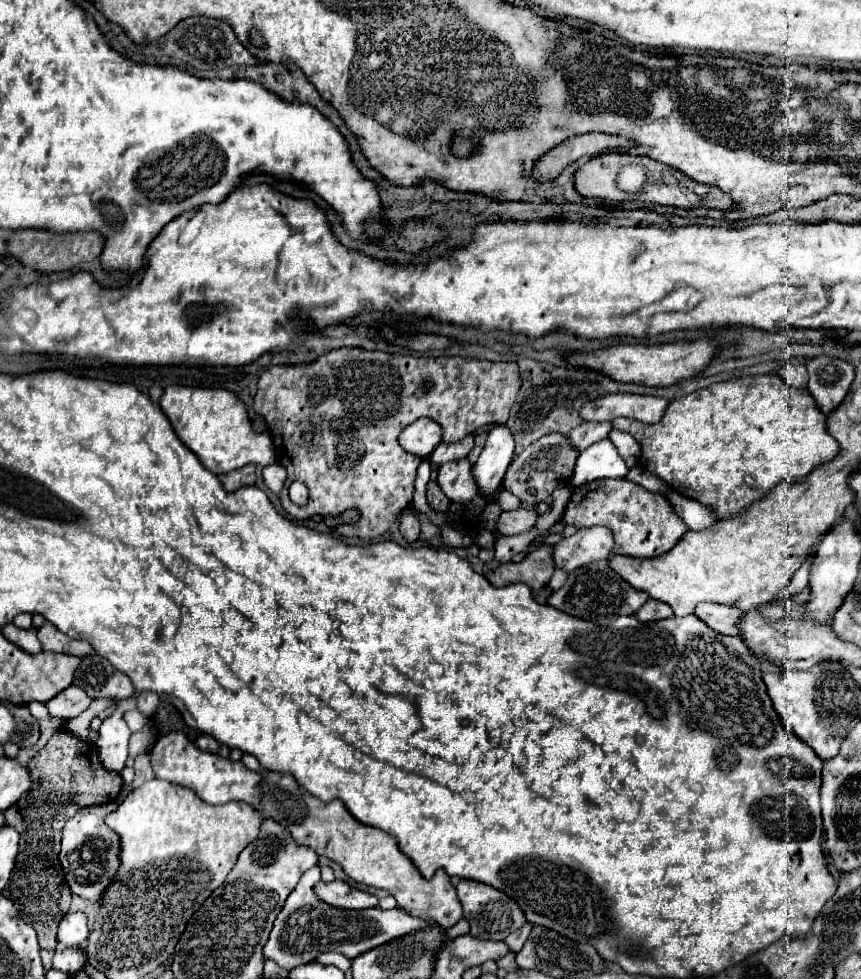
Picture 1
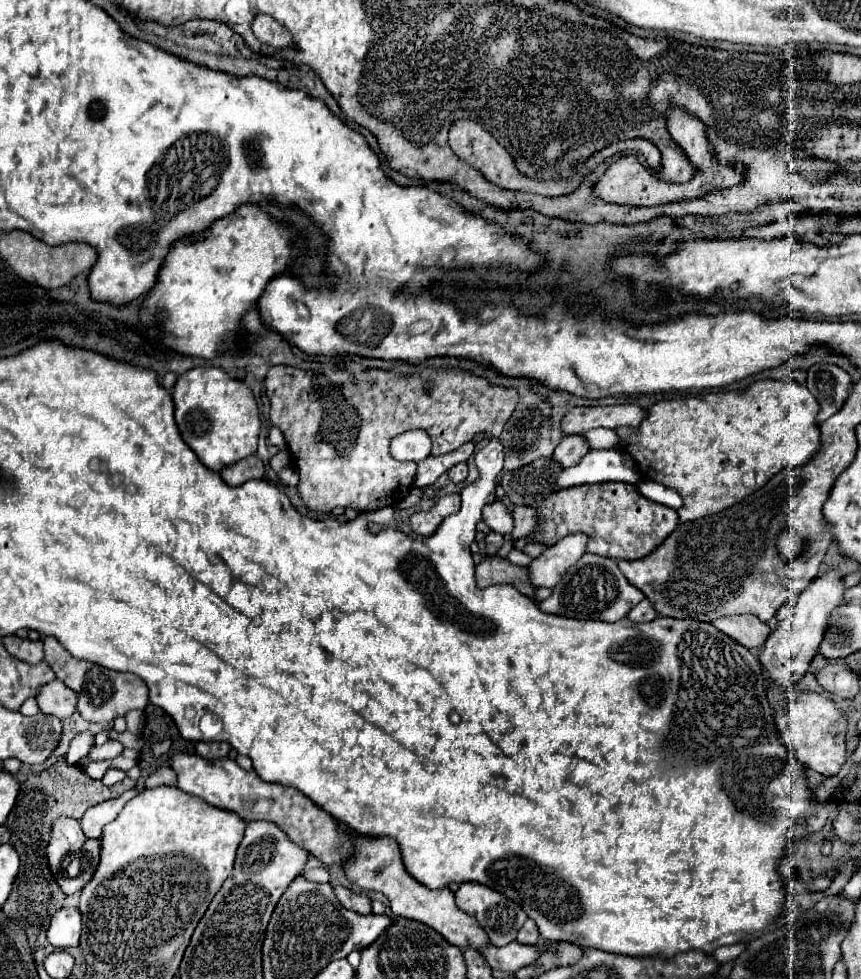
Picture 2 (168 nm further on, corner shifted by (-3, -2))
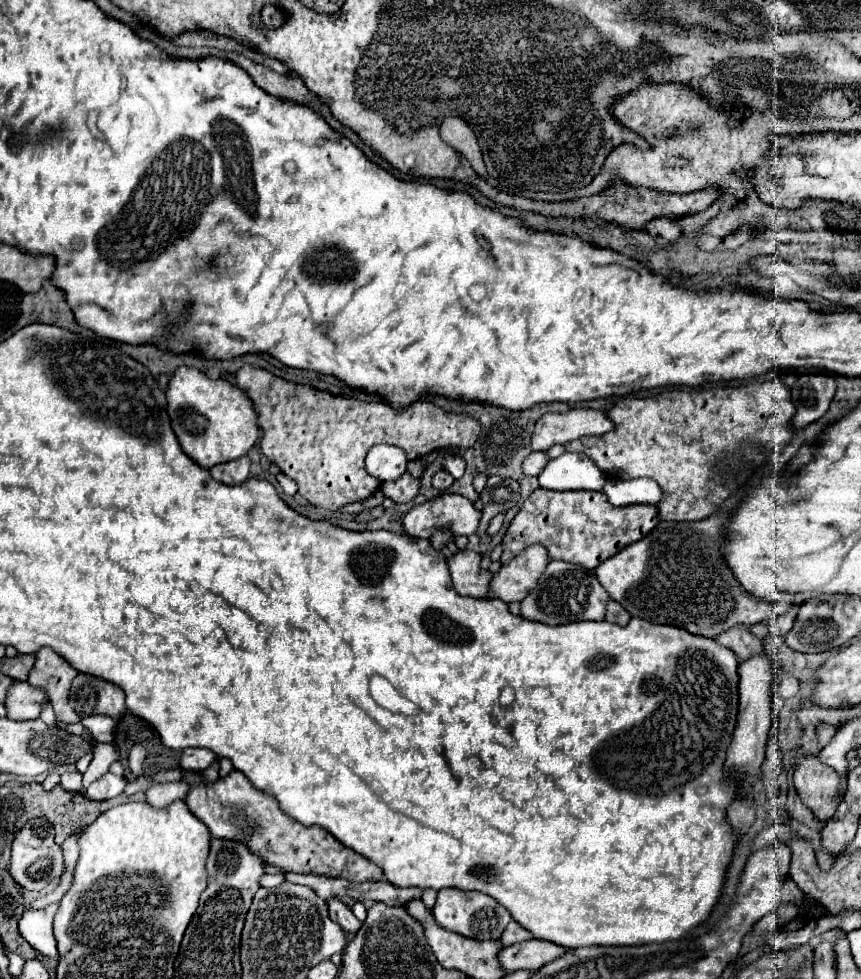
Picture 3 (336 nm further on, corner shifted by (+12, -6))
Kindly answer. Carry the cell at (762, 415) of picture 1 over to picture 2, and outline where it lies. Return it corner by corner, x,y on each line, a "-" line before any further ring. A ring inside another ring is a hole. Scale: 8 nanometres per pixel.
759,380
745,390
699,394
691,398
659,400
647,410
639,428
617,428
619,450
625,450
639,466
643,478
679,490
683,506
677,510
679,520
697,520
731,508
757,488
761,488
775,472
789,466
803,466
815,450
821,448
821,432
817,424
819,404
807,392
807,386
795,380

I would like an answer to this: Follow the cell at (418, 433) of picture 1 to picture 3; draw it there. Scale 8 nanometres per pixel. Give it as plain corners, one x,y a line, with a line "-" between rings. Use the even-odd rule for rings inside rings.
378,444
378,446
372,446
366,456
368,472
382,482
400,478
406,472
406,466
408,466
408,456
398,446

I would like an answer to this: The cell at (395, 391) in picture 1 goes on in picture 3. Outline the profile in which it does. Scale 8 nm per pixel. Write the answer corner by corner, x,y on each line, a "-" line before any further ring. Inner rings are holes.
246,364
244,368
238,370
238,374
236,374
236,384
238,384
240,390
244,390
244,392
248,394
248,398
250,398
252,404
254,404
254,412
258,414
258,426
260,426
260,430
262,430
262,440
260,440
260,450
262,450
262,454
264,454
270,462
276,462
278,468
280,468
280,472
284,472
286,476
290,476
290,478
296,482
296,486
298,486
298,494
300,494
300,496
304,496
310,504
320,506
320,508
326,508
326,510
338,510
338,508
344,506
344,504
362,502
362,500
370,498
376,490
380,490
382,482
376,480
374,476
370,476
368,470
366,470
366,464
364,464
364,458
366,458
368,450
370,450
374,444
394,444
394,446
404,448
404,450
408,452
408,458
422,458
422,456
426,456
428,452
442,450
442,448
448,448
448,446
470,448
470,446
474,446
474,442
476,442
476,438
478,438
478,434
480,434
480,422
478,422
474,416
470,416
470,414
454,414
454,412
446,412
446,410
438,408
436,404
432,404
432,402
428,402
428,400
416,400
416,402
412,402
410,406
400,408
400,410
392,408
388,402
366,402
366,400
360,400
360,398
348,398
348,396
332,396
330,402
326,402
326,404
304,406
304,404
302,404
304,400
298,396
298,394
302,394
302,392
292,394
292,382
286,382
286,380
282,380
282,378
278,378
278,376
274,376
274,374
266,372
266,370
262,370
262,368
254,368
254,366
248,366
248,364

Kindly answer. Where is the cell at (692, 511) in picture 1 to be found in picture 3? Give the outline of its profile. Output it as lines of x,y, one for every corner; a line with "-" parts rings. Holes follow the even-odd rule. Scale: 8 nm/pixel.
608,480
602,488
608,496
608,502
614,506
632,506
632,504
652,504
656,506
662,500
662,490
654,480

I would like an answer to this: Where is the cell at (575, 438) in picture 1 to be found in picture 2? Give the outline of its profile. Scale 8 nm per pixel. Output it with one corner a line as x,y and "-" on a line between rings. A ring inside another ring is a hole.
565,436
557,444
557,448
553,452
553,460
557,464
561,464
561,468
567,468
571,464
577,464
583,458
583,454
587,454
587,452
589,452
589,446
583,436

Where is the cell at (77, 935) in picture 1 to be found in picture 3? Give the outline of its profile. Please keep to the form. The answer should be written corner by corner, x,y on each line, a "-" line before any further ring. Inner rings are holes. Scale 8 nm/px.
50,904
44,910
24,912
18,926
22,938
40,954
58,958
58,946
54,938
54,916
58,912
58,904

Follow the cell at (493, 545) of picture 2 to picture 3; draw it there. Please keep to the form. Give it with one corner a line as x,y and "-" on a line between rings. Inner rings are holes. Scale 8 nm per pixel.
490,476
486,482
486,488
480,494
480,500
484,502
484,510
482,510
482,520
476,534
484,538
490,520
498,512
506,512
520,502
520,484
518,480
512,480
512,478

